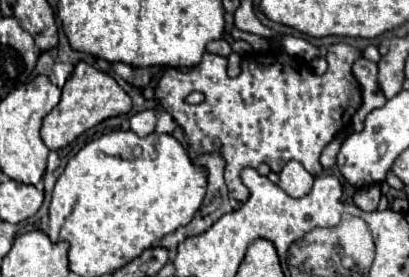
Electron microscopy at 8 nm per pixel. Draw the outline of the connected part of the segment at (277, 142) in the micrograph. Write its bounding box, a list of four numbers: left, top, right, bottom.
[130,43,362,203]

